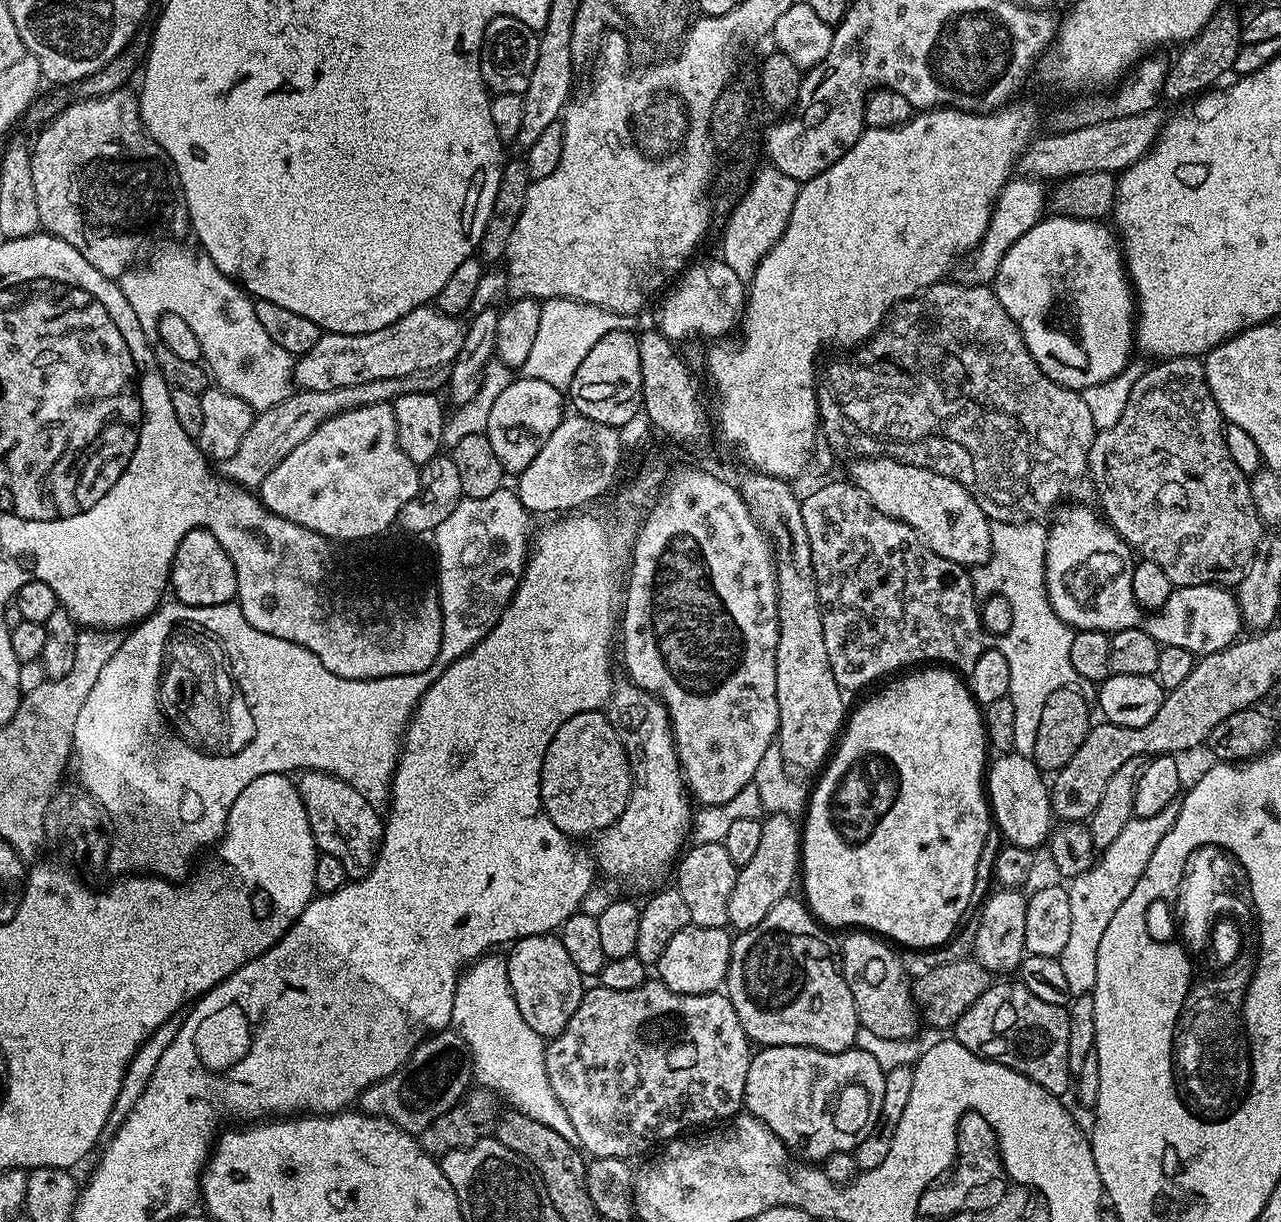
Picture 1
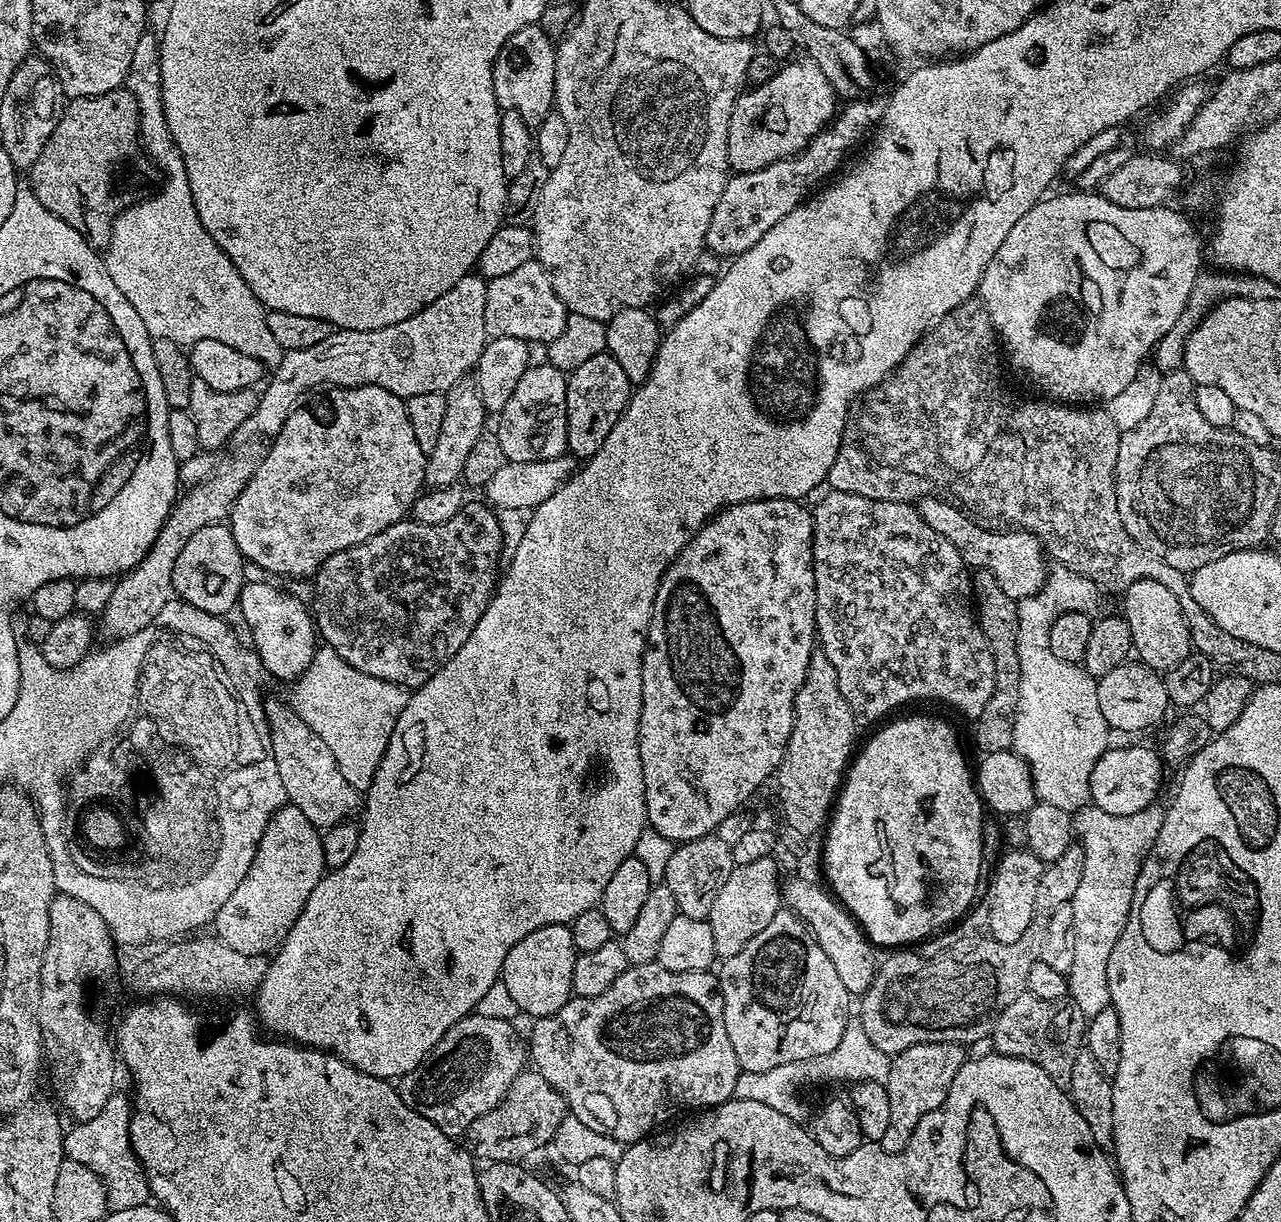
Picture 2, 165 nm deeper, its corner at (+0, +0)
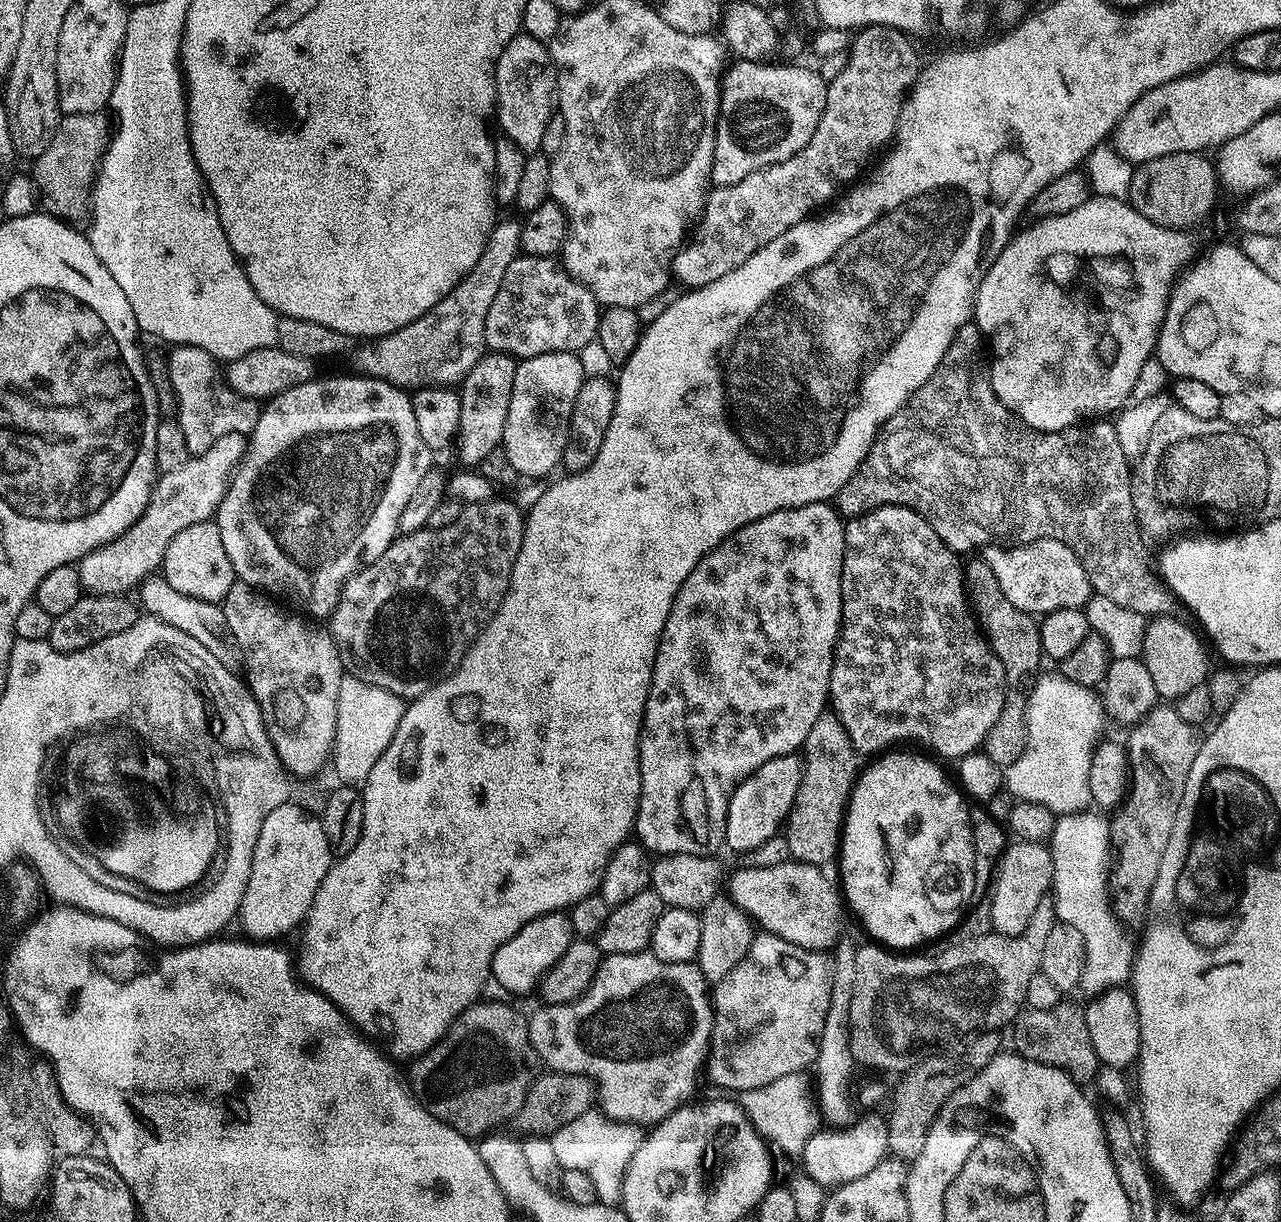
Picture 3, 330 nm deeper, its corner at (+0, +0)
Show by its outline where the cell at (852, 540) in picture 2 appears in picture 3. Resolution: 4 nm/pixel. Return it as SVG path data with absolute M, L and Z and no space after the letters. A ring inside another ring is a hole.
M887 504L887 505L886 505L886 506L882 506L882 507L881 507L881 508L875 508L875 509L874 509L874 510L873 510L873 511L872 511L872 512L868 512L868 513L867 513L867 514L866 514L866 515L865 515L865 516L854 516L854 517L851 517L851 519L849 519L849 520L848 520L848 521L847 521L847 523L845 523L845 525L844 525L844 533L845 533L845 534L846 534L846 550L845 550L845 551L844 551L844 566L843 566L843 568L842 568L842 610L841 610L841 611L840 611L840 619L841 619L841 621L840 621L840 638L839 638L839 640L838 640L838 641L837 641L837 643L836 643L836 657L835 657L835 660L834 660L834 666L833 666L833 667L832 667L832 674L831 674L831 676L830 676L830 690L829 690L829 691L828 691L828 694L829 694L829 697L830 697L830 708L831 708L831 711L832 711L832 712L833 712L833 713L834 713L834 714L835 714L835 715L836 715L836 716L837 716L837 718L838 718L838 719L840 719L840 721L841 721L841 722L842 722L842 726L843 726L843 727L844 727L844 729L845 729L845 730L846 730L846 734L847 734L847 735L848 735L848 737L849 737L849 738L850 738L850 742L854 742L854 750L858 750L858 751L859 751L859 752L860 752L860 755L861 755L861 757L864 757L864 758L872 758L872 757L875 757L875 756L876 756L876 755L877 755L877 754L883 754L883 753L885 753L885 752L887 752L887 751L889 751L889 750L892 750L892 749L895 749L895 748L896 748L896 747L897 747L897 746L908 746L908 745L912 745L912 746L919 746L919 747L920 747L920 748L921 748L921 749L924 749L924 748L929 748L929 750L928 750L928 749L924 749L924 750L927 750L927 751L928 751L928 752L929 752L929 753L931 753L931 755L932 755L932 756L933 756L933 757L936 757L936 758L941 758L941 757L940 757L940 756L945 756L945 758L946 758L946 759L948 759L948 760L952 760L952 762L956 762L956 761L959 761L959 759L960 759L960 757L962 757L962 756L968 756L968 755L970 755L970 754L971 754L971 753L972 753L972 752L974 752L974 751L977 751L977 749L979 749L979 748L980 748L980 747L981 747L981 745L983 745L983 743L984 743L984 740L985 740L985 738L986 738L986 737L987 737L987 736L988 736L988 735L989 735L989 734L990 734L990 730L991 730L991 729L992 729L992 727L993 727L993 726L994 726L994 722L998 722L998 716L999 716L999 715L1000 715L1000 714L1002 714L1002 706L1003 706L1003 705L1004 705L1004 703L1005 703L1005 702L1006 702L1006 694L1007 694L1007 693L1008 693L1008 683L1007 683L1007 682L1006 682L1006 670L1005 670L1005 669L1004 669L1004 667L1003 667L1003 666L1002 666L1002 662L1001 662L1001 661L1000 661L1000 659L999 659L999 658L998 658L998 654L994 654L994 650L993 650L993 649L992 649L992 648L991 648L991 646L989 646L989 644L988 644L988 637L987 637L987 636L985 636L985 635L984 635L984 633L983 633L983 632L981 632L981 631L980 631L980 626L979 626L979 623L978 623L978 621L977 621L977 619L976 619L976 617L975 617L975 616L973 616L973 614L972 614L972 609L971 609L971 608L969 608L969 607L968 607L968 593L967 593L967 592L965 592L965 591L964 591L964 570L963 570L963 567L962 567L962 560L961 560L961 557L960 557L960 556L959 556L959 555L957 555L957 553L955 553L955 552L953 552L953 551L952 551L952 549L951 549L951 548L948 548L948 547L947 547L947 546L946 546L946 542L942 542L942 538L938 538L938 534L937 534L937 533L936 533L936 531L935 531L935 530L934 530L934 526L930 526L930 522L926 522L926 518L922 518L922 517L921 517L921 516L920 516L920 515L918 515L918 514L917 514L917 513L916 513L916 512L915 512L915 511L914 511L914 510L910 510L910 509L909 509L909 508L904 508L904 507L902 507L902 505L900 505L900 504Z

